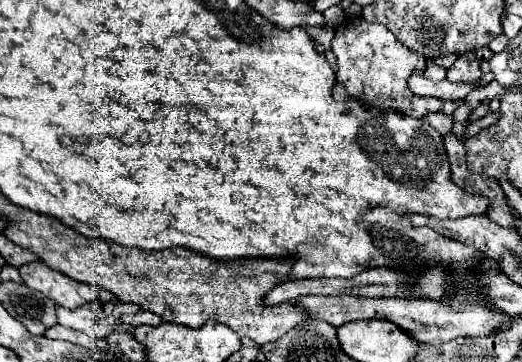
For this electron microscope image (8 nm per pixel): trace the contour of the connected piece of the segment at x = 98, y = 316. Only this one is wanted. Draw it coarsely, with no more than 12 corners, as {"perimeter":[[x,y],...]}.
{"perimeter":[[100,300],[76,310],[56,306],[58,324],[106,338],[118,330]]}

